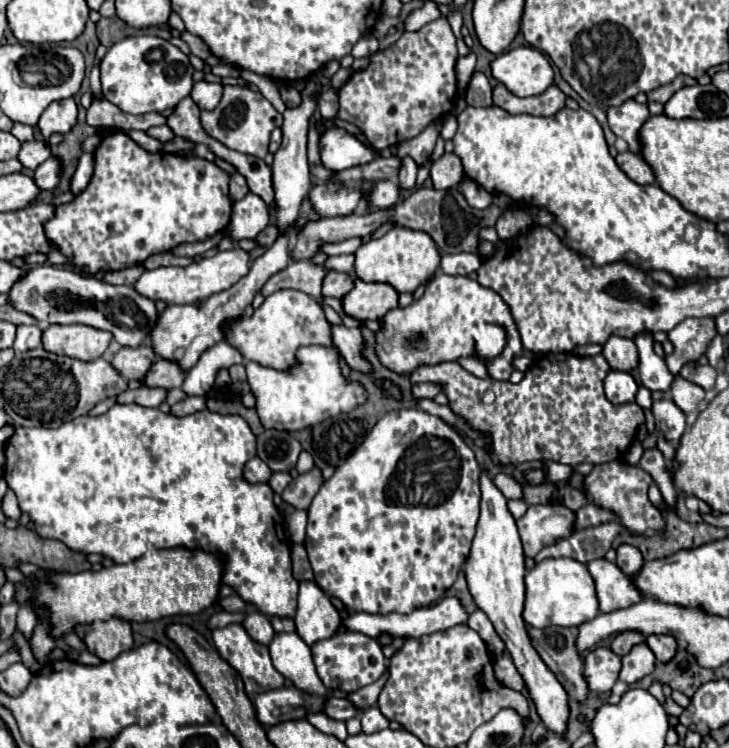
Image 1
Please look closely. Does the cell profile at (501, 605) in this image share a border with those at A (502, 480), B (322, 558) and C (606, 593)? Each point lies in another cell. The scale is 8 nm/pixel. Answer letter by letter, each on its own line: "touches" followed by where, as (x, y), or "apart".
A: touches (499, 488)
B: touches (477, 520)
C: apart

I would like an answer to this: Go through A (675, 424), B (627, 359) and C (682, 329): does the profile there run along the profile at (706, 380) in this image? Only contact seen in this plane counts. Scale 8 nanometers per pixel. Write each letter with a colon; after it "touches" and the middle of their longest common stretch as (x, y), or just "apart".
A: apart
B: apart
C: touches (687, 364)

